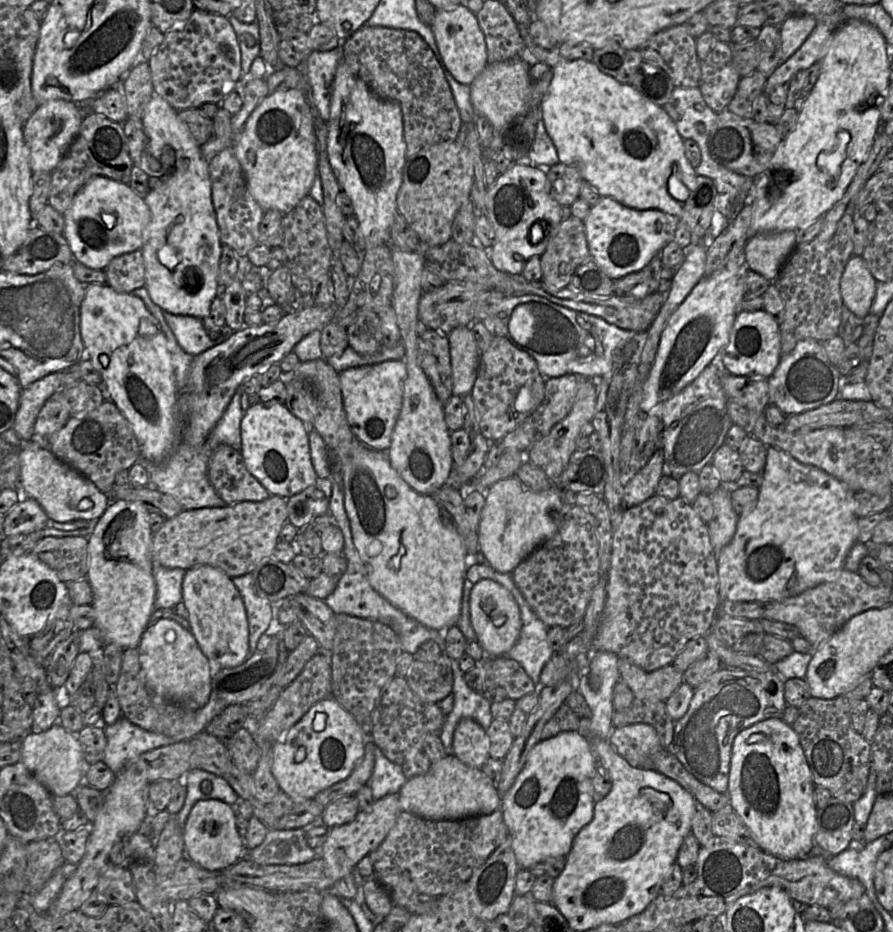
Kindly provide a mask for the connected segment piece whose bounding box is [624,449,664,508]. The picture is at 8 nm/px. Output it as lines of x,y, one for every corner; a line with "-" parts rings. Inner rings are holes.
657,449
648,463
635,473
624,486
626,508
637,506
655,495
659,480
663,476
664,454

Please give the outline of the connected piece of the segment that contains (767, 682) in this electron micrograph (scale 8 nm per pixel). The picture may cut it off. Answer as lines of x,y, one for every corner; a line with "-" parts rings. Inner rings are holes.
775,664
766,672
722,667
695,689
685,715
675,722
674,739
665,749
672,752
684,767
700,782
720,793
728,792
732,745
735,736
743,729
768,718
782,719
787,703
784,682
775,670

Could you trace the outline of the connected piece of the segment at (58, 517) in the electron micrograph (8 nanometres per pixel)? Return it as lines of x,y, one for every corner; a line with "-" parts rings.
29,441
18,449
20,460
20,491
37,501
48,518
55,522
90,521
98,519
109,505
109,496
81,473
60,461
47,447

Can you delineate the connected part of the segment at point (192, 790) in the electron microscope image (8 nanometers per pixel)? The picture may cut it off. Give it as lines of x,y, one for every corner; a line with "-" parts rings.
190,769
185,773
183,780
187,788
187,794
183,807
176,814
182,830
184,830
192,807
199,800
216,799
232,805
239,798
223,777
201,769

